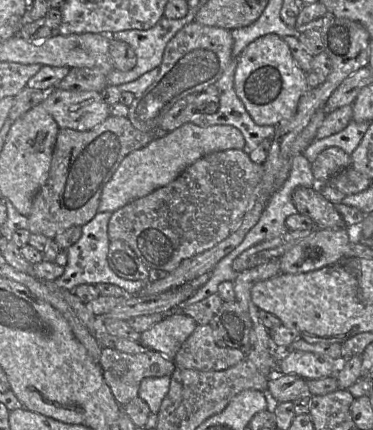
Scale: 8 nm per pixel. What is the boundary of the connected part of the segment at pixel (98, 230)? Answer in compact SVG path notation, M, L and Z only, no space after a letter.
M98 212L90 222L82 226L81 238L65 251L67 264L64 266L64 273L54 280L57 286L74 291L79 285L106 283L124 289L129 295L137 295L149 283L121 278L109 266L107 256L111 240L108 234L108 224L111 214L110 212Z

